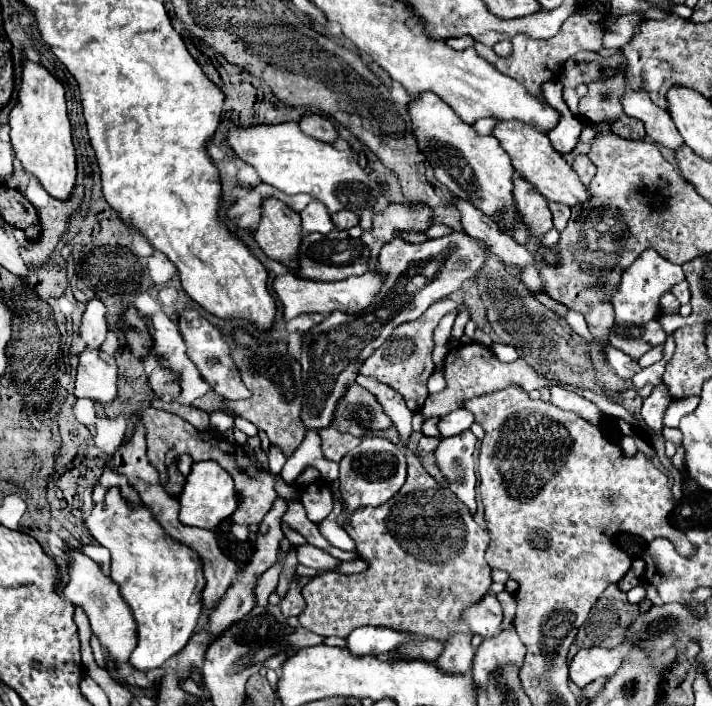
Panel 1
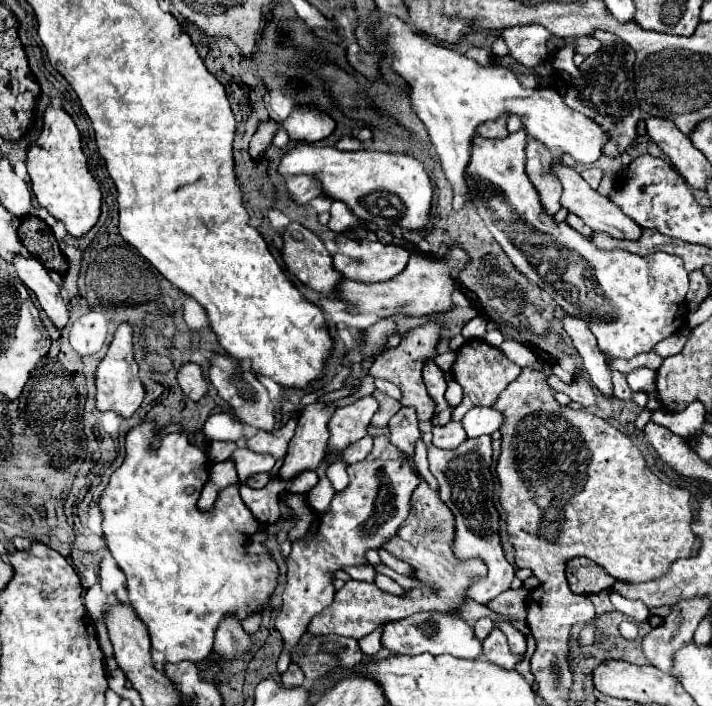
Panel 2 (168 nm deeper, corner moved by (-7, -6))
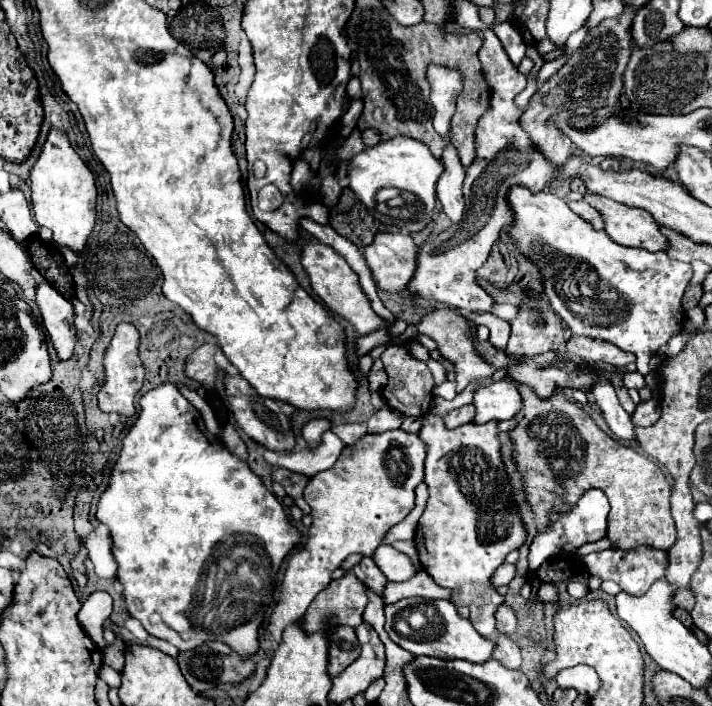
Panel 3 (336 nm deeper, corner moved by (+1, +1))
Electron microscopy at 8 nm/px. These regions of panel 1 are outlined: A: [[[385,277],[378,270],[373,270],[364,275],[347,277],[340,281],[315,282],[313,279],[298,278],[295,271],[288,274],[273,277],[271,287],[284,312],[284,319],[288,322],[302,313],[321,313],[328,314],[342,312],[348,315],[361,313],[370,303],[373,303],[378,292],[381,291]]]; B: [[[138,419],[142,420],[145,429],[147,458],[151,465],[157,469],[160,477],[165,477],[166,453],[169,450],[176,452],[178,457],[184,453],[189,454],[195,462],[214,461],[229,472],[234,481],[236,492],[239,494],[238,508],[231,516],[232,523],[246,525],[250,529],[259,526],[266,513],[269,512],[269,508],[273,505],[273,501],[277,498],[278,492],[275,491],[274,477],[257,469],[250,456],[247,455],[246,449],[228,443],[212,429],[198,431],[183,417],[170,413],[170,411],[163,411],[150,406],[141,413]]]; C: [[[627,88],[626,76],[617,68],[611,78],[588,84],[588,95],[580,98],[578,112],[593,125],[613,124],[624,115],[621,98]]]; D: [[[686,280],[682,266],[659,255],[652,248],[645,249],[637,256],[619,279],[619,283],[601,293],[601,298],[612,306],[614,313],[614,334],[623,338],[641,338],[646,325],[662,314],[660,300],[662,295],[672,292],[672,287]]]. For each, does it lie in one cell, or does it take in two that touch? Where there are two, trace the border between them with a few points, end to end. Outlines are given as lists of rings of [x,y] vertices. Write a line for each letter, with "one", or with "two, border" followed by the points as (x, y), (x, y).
A: one
B: one
C: one
D: one

